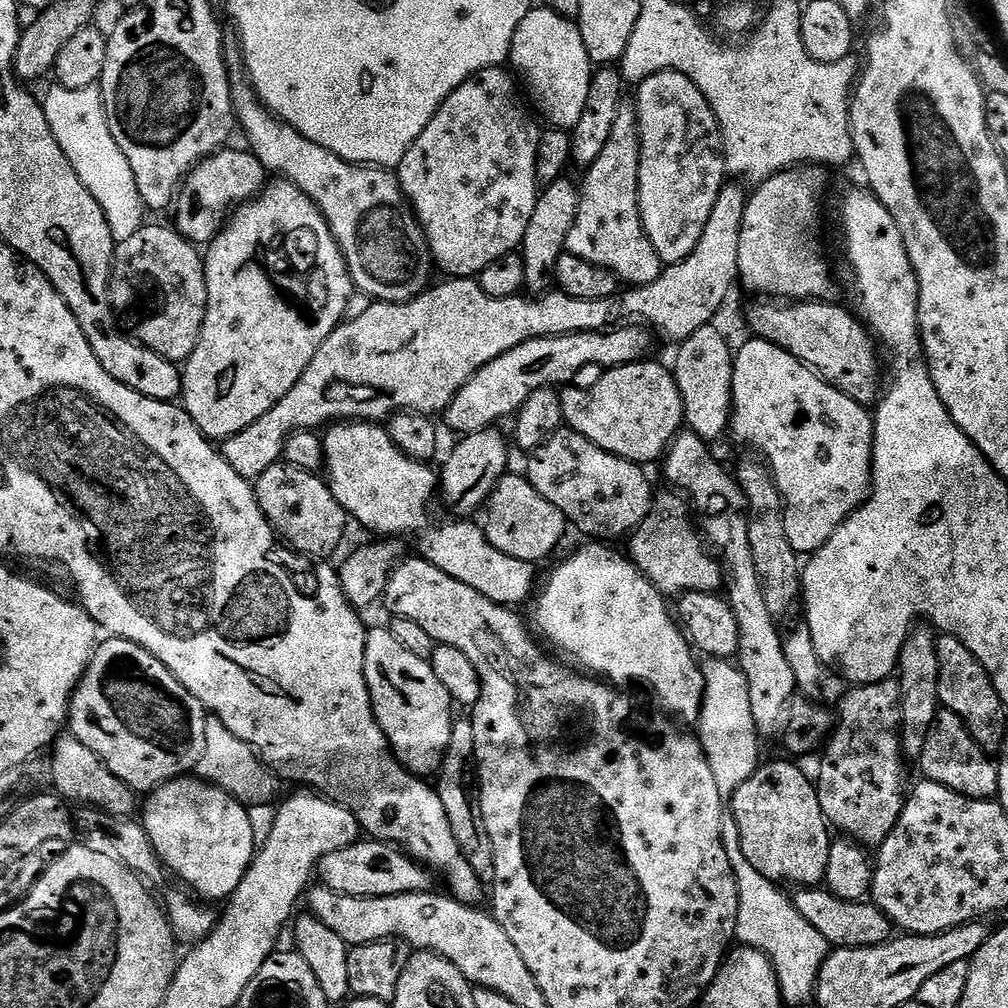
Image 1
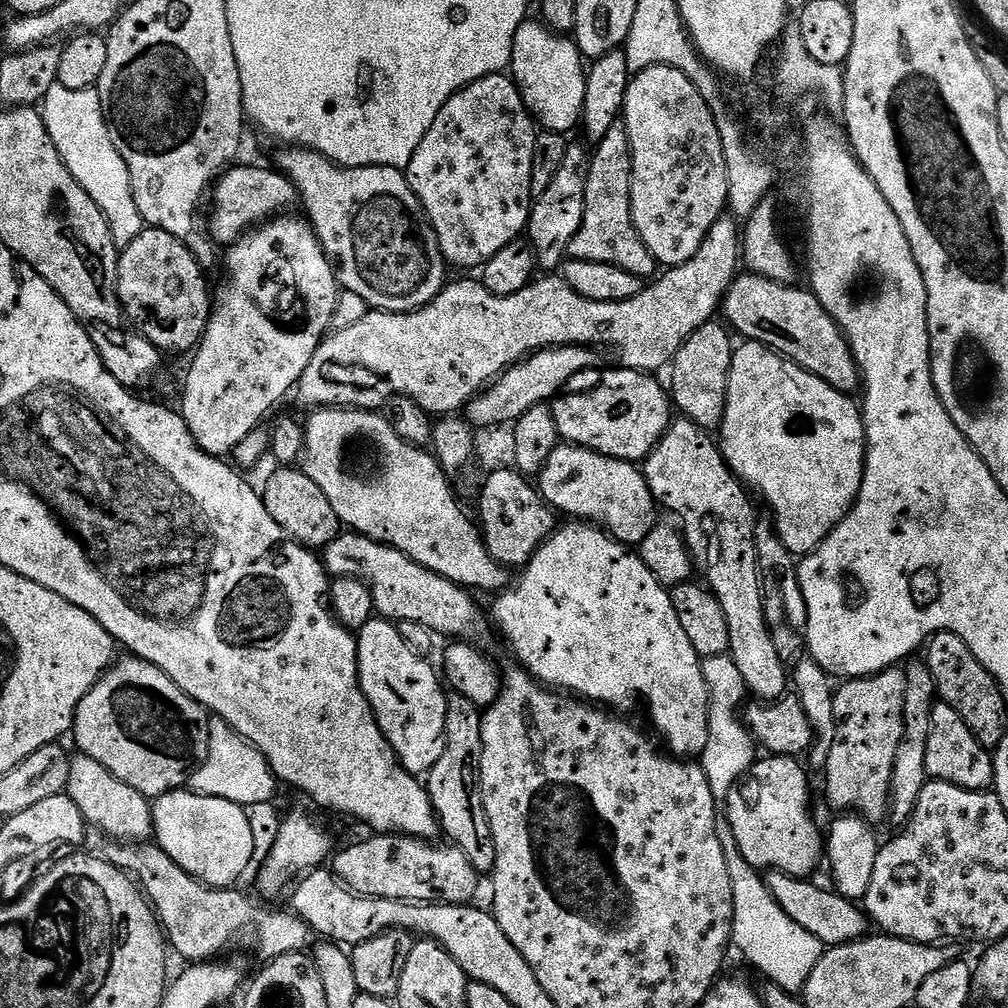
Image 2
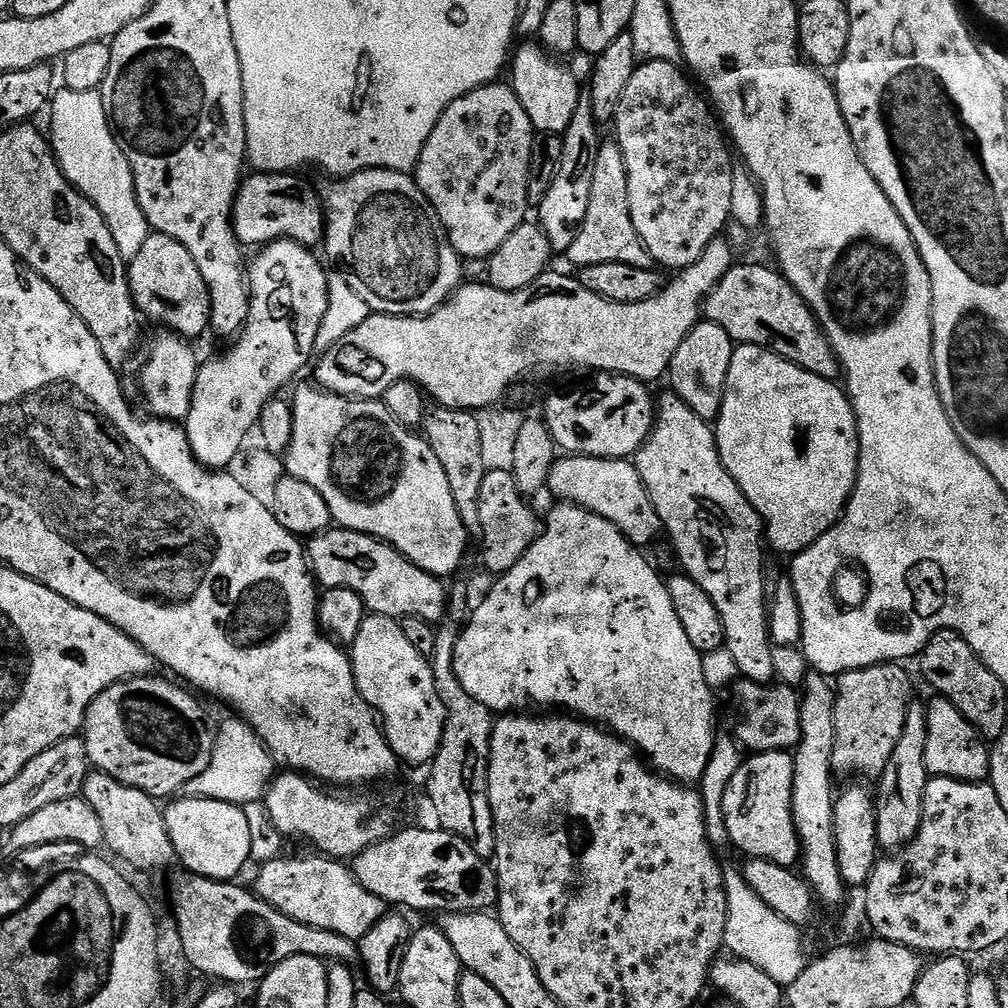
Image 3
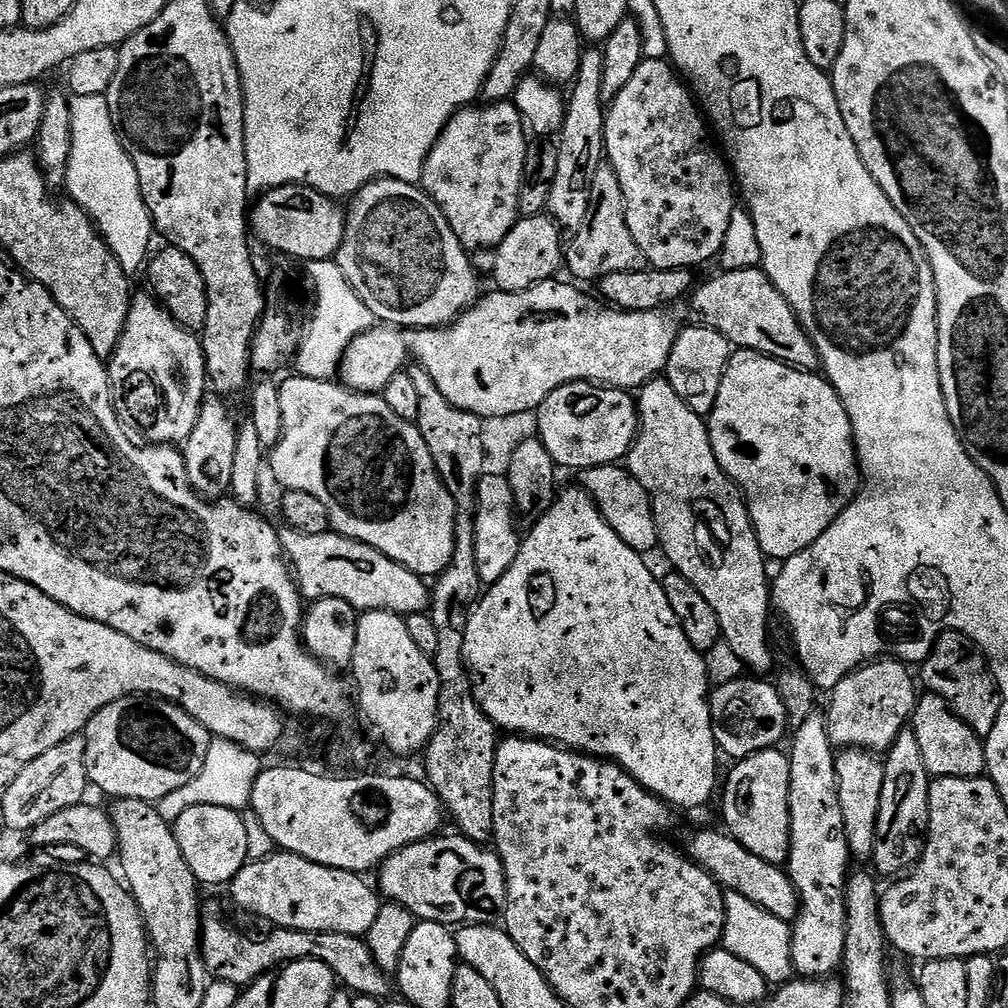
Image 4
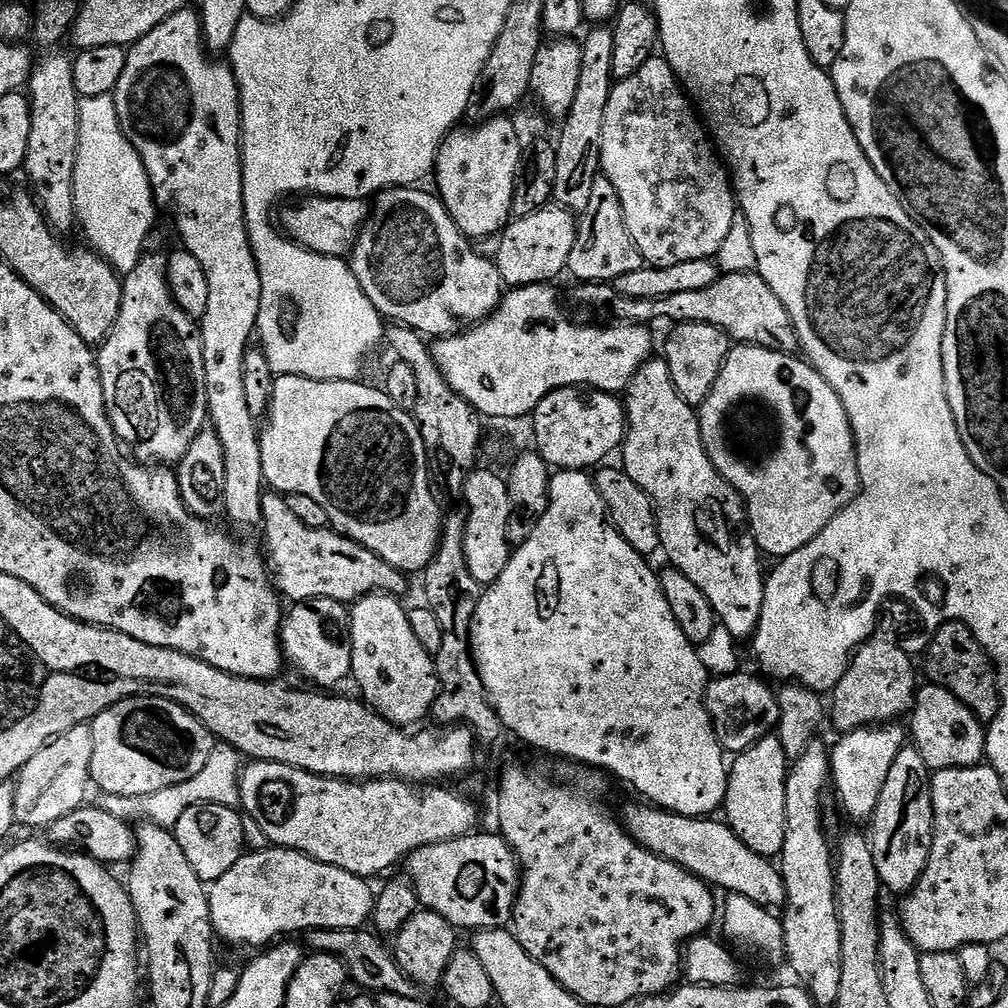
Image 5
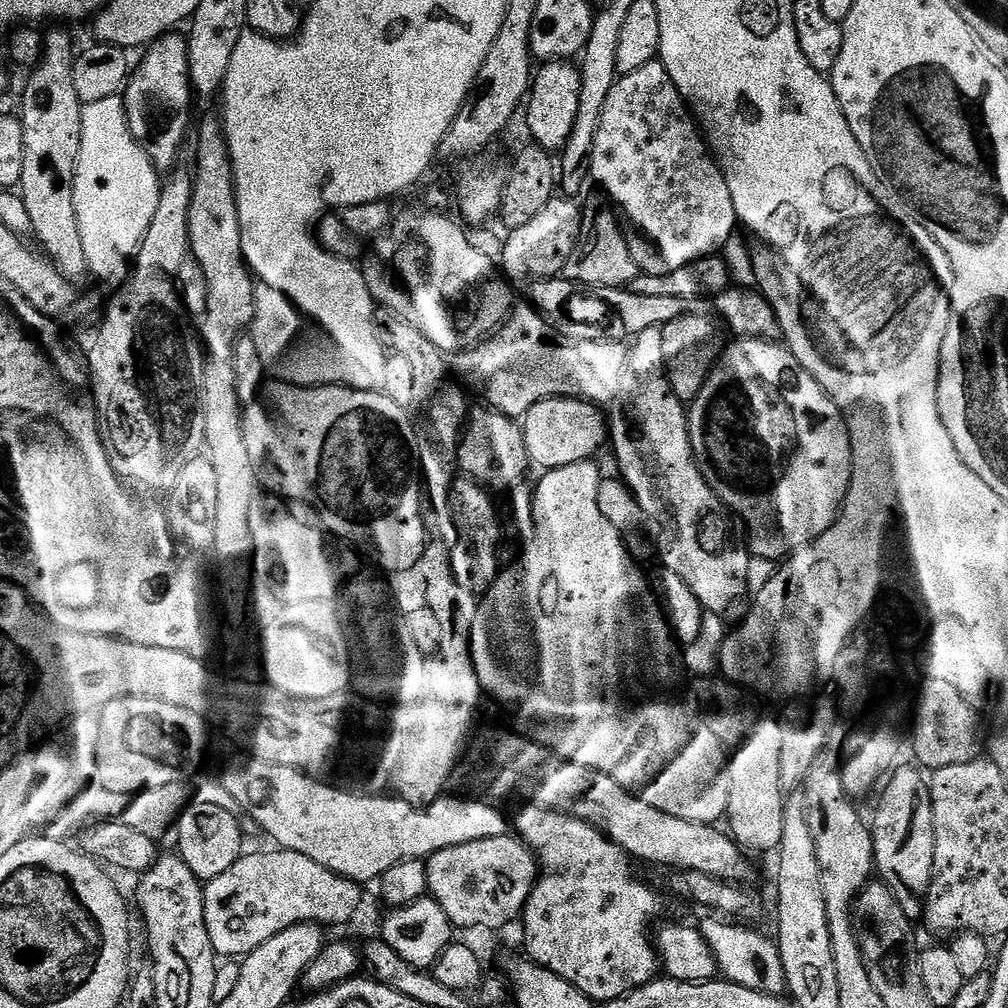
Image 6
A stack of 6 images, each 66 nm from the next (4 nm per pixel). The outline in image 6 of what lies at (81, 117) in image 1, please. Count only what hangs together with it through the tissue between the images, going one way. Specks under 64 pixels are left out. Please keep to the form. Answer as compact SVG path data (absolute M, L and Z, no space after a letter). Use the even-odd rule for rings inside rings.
M120 96L102 98L102 102L84 105L82 114L82 150L78 154L76 181L74 182L74 210L78 214L78 231L82 233L82 247L86 250L88 271L93 277L105 280L111 286L119 286L128 279L130 261L144 237L150 218L160 197L161 177L152 165L147 150L132 136L124 113L124 101Z

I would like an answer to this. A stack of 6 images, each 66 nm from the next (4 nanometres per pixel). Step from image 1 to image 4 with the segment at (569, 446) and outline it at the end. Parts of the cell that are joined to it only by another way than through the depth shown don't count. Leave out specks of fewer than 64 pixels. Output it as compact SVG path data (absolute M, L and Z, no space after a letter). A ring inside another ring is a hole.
M619 463L596 464L593 468L585 468L579 473L579 487L592 495L592 501L600 507L606 522L616 531L618 538L626 542L635 552L648 554L660 543L654 522L654 510L648 491L633 478L627 467Z

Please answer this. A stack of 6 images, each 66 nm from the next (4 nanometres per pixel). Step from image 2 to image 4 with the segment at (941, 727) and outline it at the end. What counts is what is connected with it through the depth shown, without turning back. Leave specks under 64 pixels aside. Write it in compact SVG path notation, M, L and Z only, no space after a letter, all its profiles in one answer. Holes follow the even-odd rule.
M928 692L917 699L910 729L917 736L922 761L930 777L974 778L985 775L984 740L937 692Z

